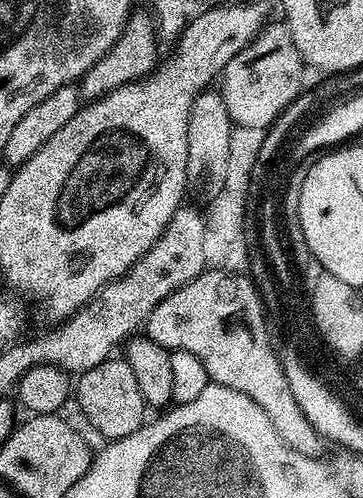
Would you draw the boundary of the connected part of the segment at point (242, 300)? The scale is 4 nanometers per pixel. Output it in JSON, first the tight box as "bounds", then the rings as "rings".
{"bounds":[145,268,311,454],"rings":[[[207,268],[155,307],[147,319],[145,334],[171,352],[195,355],[205,366],[211,383],[229,386],[253,398],[269,420],[275,422],[275,430],[285,446],[301,454],[305,426],[311,422],[290,389],[278,351],[268,340],[263,301],[250,275]]]}

